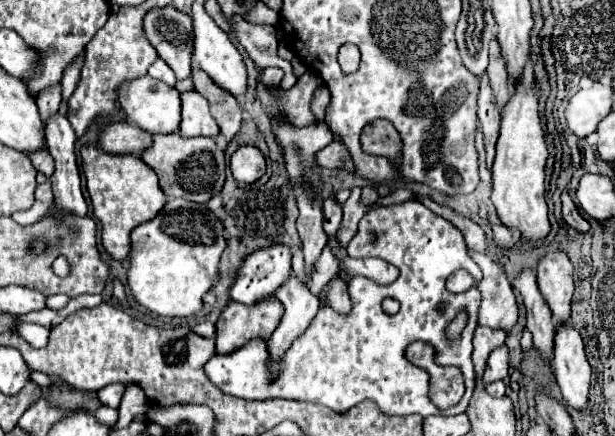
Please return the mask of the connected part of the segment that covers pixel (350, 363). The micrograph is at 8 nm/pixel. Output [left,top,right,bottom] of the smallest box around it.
[205,200,481,416]

